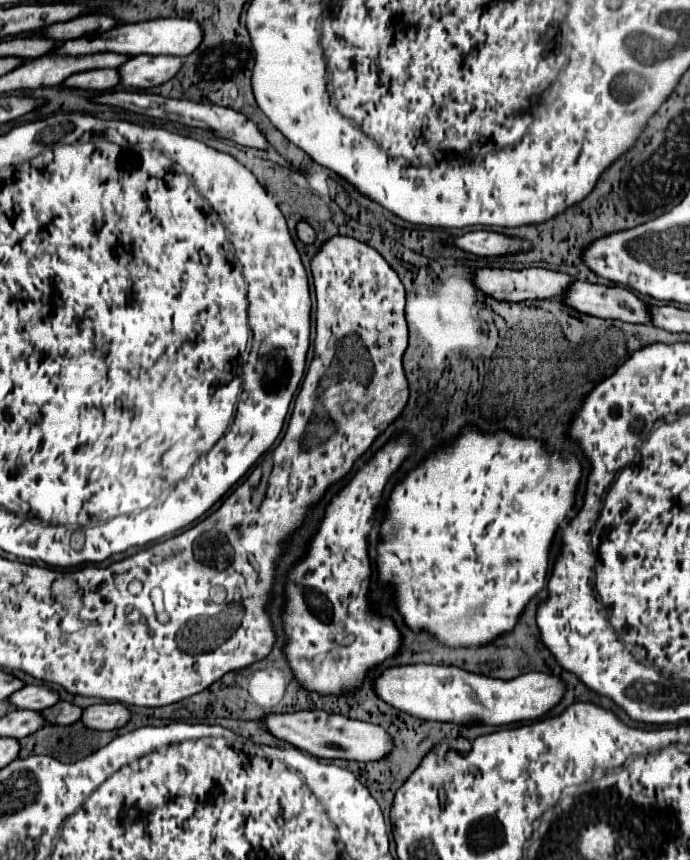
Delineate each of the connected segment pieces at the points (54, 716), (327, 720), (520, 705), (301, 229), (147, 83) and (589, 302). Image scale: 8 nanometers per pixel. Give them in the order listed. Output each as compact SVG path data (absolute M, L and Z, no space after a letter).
M59 701L55 707L49 707L43 711L43 717L49 723L57 723L57 725L73 725L81 719L81 715L83 715L83 709L67 701Z
M297 711L283 715L267 715L263 721L275 737L285 739L297 749L321 759L347 759L369 763L385 759L393 749L393 739L383 727L365 721L355 721L345 715L325 711Z
M397 665L385 669L373 683L373 693L387 705L415 715L419 719L451 721L451 723L487 723L509 725L519 721L535 721L549 713L565 697L565 681L547 673L527 673L511 681L487 679L443 665Z
M305 221L297 223L297 235L299 235L299 239L301 239L303 243L307 243L307 245L311 245L311 243L315 241L315 237L317 237L315 229L313 229L311 225L307 225Z
M135 55L127 63L119 67L121 73L121 85L127 87L157 87L161 83L167 83L177 75L181 69L183 59L181 57L153 57L153 55Z
M575 281L571 285L571 295L567 295L565 303L583 311L585 315L601 317L601 319L619 319L623 323L651 323L649 307L629 289L619 285L591 285L583 281Z

